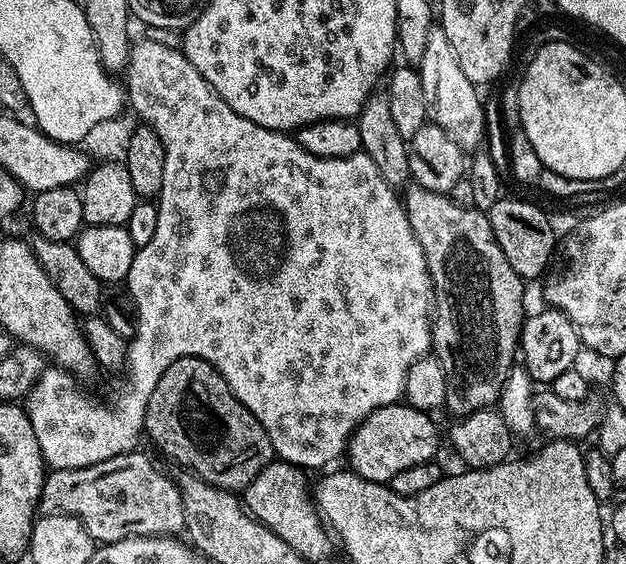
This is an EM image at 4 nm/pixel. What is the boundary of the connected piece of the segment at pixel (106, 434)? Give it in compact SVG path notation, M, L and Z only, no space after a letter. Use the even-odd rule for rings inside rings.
M152 36L141 42L140 39L133 41L126 77L127 105L130 110L132 106L143 125L158 132L158 140L162 140L162 148L166 152L162 192L158 199L158 228L154 232L154 240L137 249L126 279L126 287L136 301L136 339L133 342L131 339L126 346L128 379L121 384L112 402L99 402L76 383L79 382L77 375L61 370L55 364L44 369L38 384L34 384L28 393L26 409L30 424L34 424L34 436L38 436L38 448L44 457L45 467L52 470L86 468L90 464L102 464L102 460L110 460L110 456L122 456L137 449L144 434L144 417L150 392L154 392L154 384L158 384L162 372L166 372L166 368L170 368L170 364L179 358L209 362L224 377L236 399L256 417L262 428L266 428L279 461L301 468L331 467L331 462L347 451L348 438L362 419L378 408L395 406L403 399L406 372L410 372L417 360L425 357L432 348L432 281L426 268L422 244L418 244L414 228L410 228L401 195L382 178L377 165L363 152L345 158L310 156L310 152L303 150L291 133L262 128L254 124L254 120L238 116L238 112L234 112L234 108L230 108L230 104L226 104L226 100L214 92L198 68L190 64L183 49L158 44Z

